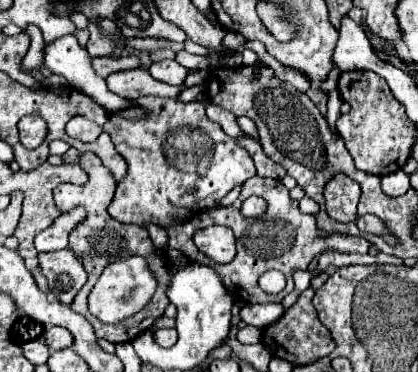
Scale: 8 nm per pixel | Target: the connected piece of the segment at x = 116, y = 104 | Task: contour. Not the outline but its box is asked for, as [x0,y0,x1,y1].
[44,34,128,112]

